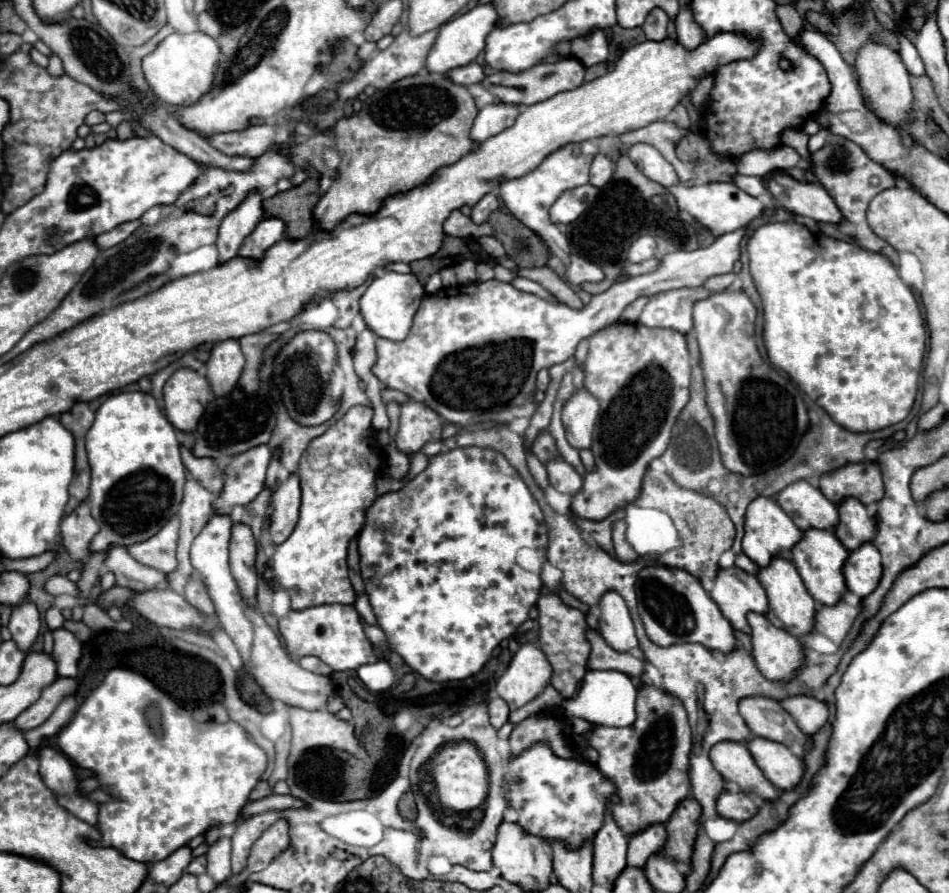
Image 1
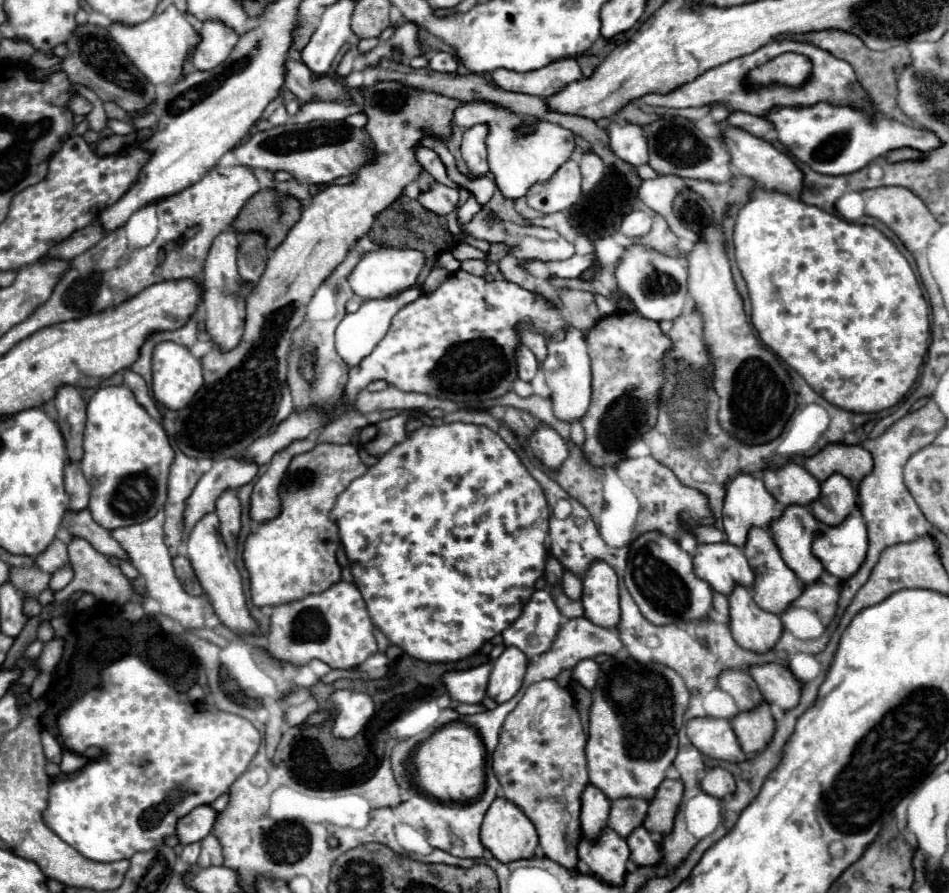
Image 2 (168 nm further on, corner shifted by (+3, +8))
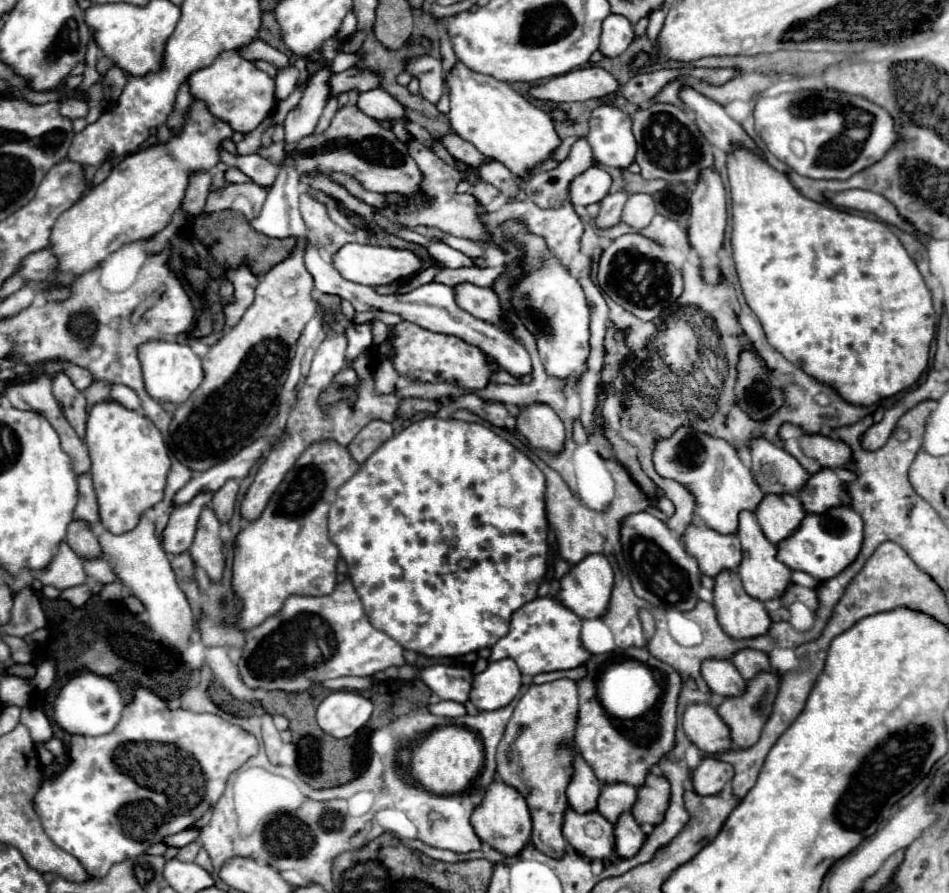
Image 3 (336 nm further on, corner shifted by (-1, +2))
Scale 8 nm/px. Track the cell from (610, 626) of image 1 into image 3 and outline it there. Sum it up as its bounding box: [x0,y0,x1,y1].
[556,555,614,619]

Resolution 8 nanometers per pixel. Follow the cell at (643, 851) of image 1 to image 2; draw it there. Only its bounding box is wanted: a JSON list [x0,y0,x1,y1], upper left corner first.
[606,797,648,837]

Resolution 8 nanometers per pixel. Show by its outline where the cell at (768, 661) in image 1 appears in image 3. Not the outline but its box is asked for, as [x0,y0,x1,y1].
[714,571,772,639]

